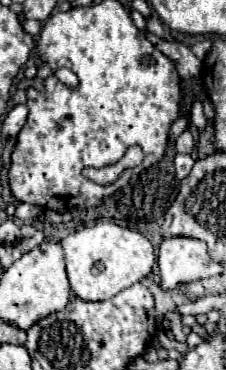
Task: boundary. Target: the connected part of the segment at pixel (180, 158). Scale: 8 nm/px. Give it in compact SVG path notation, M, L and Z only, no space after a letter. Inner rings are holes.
M176 155L176 159L174 159L176 177L178 179L184 179L192 171L192 165L194 165L194 159L190 155Z

